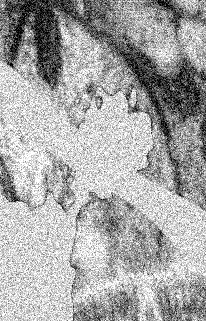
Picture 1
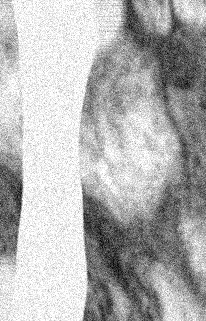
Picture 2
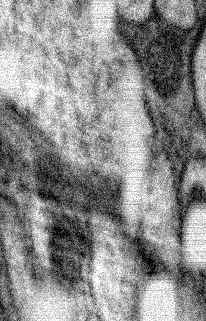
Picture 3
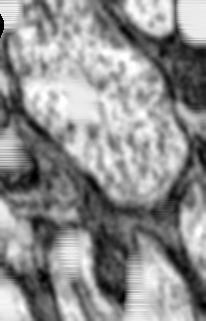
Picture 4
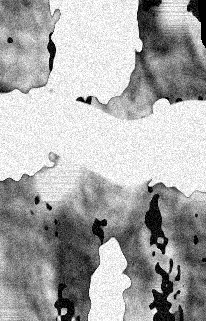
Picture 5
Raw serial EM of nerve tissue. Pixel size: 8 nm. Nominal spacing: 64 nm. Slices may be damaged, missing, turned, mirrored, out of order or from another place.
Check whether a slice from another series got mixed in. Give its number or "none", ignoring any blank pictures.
none

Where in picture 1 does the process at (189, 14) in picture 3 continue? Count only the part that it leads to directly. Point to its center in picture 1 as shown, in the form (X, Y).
(196, 42)

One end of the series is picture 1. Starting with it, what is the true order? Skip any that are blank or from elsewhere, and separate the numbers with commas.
1, 2, 5, 4, 3

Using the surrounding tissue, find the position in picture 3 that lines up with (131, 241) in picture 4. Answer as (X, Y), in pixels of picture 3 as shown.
(87, 223)

